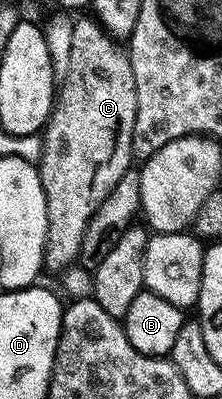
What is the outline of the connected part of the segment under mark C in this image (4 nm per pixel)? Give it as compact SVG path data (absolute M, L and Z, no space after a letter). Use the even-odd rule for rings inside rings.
M93 17L75 18L72 29L71 67L60 83L60 98L50 112L50 121L41 138L41 158L36 166L42 178L44 197L48 205L48 237L46 238L45 270L65 272L77 260L80 241L84 241L84 229L92 221L92 213L100 209L104 197L112 193L116 181L131 170L132 137L134 122L138 116L136 77L132 73L130 56L120 48L119 40L107 35L106 30Z

